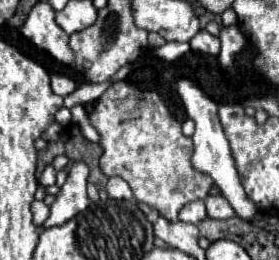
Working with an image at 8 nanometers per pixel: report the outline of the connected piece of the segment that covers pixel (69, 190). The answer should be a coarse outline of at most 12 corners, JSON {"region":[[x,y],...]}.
{"region":[[71,165],[71,173],[51,205],[43,227],[63,225],[89,207],[85,191],[89,167]]}

